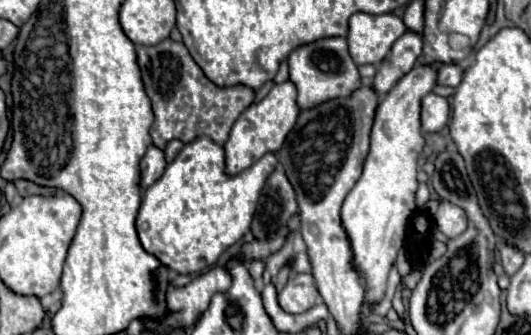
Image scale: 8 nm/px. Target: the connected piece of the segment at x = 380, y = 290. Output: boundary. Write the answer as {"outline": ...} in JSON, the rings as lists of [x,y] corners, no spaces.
{"outline":[[[442,63],[416,65],[382,97],[376,107],[370,131],[370,153],[364,163],[362,177],[346,195],[342,205],[342,225],[350,237],[356,267],[364,273],[366,305],[380,301],[386,293],[386,279],[392,263],[406,241],[406,233],[416,207],[416,167],[424,147],[420,127],[422,97],[436,87],[436,75]]]}

